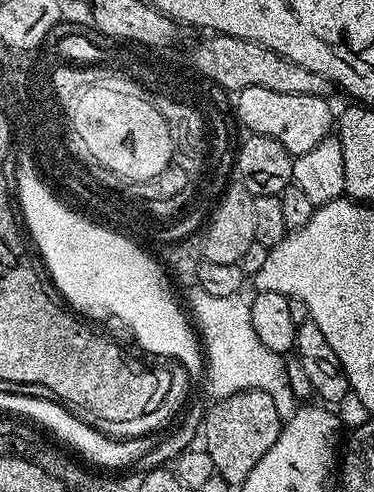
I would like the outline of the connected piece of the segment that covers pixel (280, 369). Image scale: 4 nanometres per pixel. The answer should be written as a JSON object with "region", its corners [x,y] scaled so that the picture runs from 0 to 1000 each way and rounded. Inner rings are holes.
{"region":[[[532,585],[513,587],[503,598],[503,614],[497,606],[497,622],[551,722],[551,768],[567,774],[575,807],[612,809],[650,793],[698,793],[741,819],[757,809],[778,811],[781,783],[762,730],[722,715],[722,707],[690,691],[679,659],[668,659],[666,616],[650,614],[647,604],[634,600],[572,602]]]}

